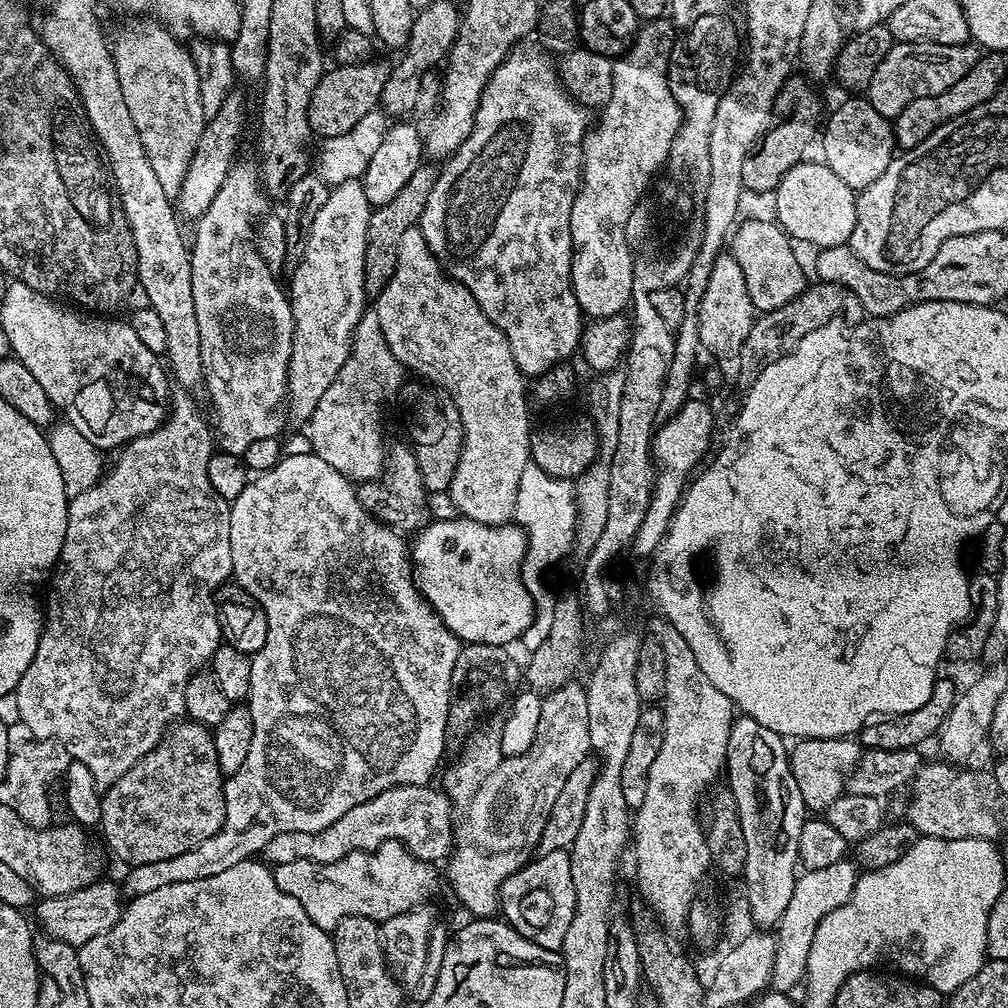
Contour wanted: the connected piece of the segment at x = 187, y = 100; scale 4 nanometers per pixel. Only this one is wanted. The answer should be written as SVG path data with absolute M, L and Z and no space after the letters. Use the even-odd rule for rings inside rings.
M150 29L146 34L130 34L118 44L111 45L112 61L118 74L119 90L126 103L126 110L137 126L143 149L158 182L164 192L174 194L179 191L190 158L204 132L207 116L202 110L199 73L191 53L182 48L170 35L162 30Z

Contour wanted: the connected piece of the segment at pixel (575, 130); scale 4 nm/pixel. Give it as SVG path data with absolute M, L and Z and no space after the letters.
M517 46L508 53L508 56L496 67L496 73L492 75L484 93L480 99L480 105L476 111L476 121L472 127L472 133L466 138L463 146L452 155L443 165L442 171L434 182L434 190L430 190L430 198L426 202L426 210L422 210L422 218L418 225L420 233L426 238L433 254L440 252L440 227L444 224L444 232L448 235L448 249L442 255L442 264L449 277L456 280L478 302L478 306L504 332L507 340L519 342L519 340L532 340L528 348L528 357L519 361L521 372L528 378L539 378L545 372L552 371L554 362L560 362L568 352L568 319L572 312L577 311L576 295L572 289L572 239L570 238L570 210L576 201L576 193L580 190L582 169L584 167L584 138L590 131L588 124L589 113L583 104L576 103L558 80L558 68L553 57L547 51L539 47L524 48Z

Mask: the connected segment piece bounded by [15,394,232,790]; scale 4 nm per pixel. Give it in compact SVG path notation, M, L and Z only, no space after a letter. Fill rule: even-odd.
M180 394L180 396L171 401L170 411L163 424L159 428L154 429L150 434L140 436L136 440L131 441L119 453L120 461L111 468L110 471L101 479L95 488L86 490L82 494L71 497L68 502L68 525L66 526L66 538L62 542L62 550L60 551L60 559L56 562L56 567L50 576L50 587L46 592L46 619L44 622L44 630L40 633L40 641L38 642L38 650L34 654L34 658L30 662L30 666L26 670L26 674L22 674L22 678L18 682L15 694L18 698L18 714L20 715L19 723L25 725L33 733L31 734L38 740L55 740L67 750L72 760L77 760L90 768L91 774L94 776L96 787L100 790L109 788L114 782L118 782L118 778L122 778L122 774L126 774L126 770L130 770L135 764L146 754L150 754L150 750L154 750L160 745L160 741L164 739L170 726L175 725L177 721L185 715L186 686L190 682L193 675L200 672L211 661L222 643L222 625L220 623L220 614L218 611L217 596L221 587L229 583L232 576L232 555L230 554L230 504L229 501L223 500L218 494L218 490L214 490L214 486L210 486L210 474L208 473L208 463L214 451L214 436L210 431L210 424L200 417L200 412L196 409L196 404L191 400L191 395Z

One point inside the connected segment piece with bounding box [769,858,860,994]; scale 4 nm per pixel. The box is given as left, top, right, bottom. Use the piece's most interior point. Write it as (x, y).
(816, 893)

